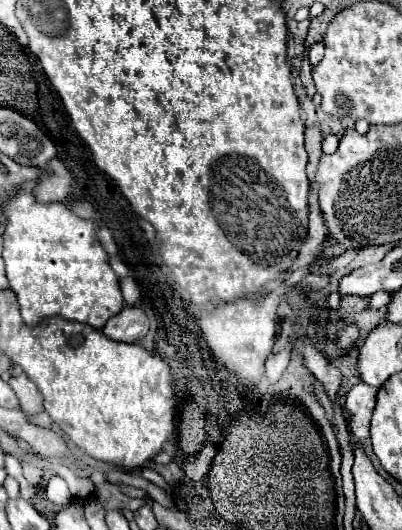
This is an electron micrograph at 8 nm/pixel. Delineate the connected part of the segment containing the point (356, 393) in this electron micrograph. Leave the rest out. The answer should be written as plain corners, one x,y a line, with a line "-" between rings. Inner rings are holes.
366,383
354,385
350,391
346,391
346,409
350,411
350,431
356,439
366,439
370,433
370,417
376,405
378,389
370,387

